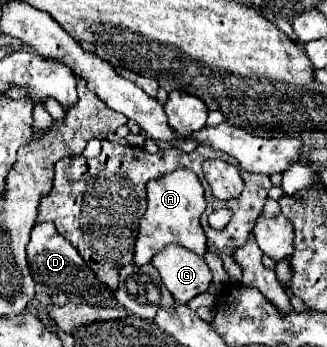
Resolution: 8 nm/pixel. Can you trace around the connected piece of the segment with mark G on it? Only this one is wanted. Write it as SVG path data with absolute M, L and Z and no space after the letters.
M180 244L162 248L150 264L160 272L160 278L174 300L182 304L206 292L212 282L212 272L204 258Z

